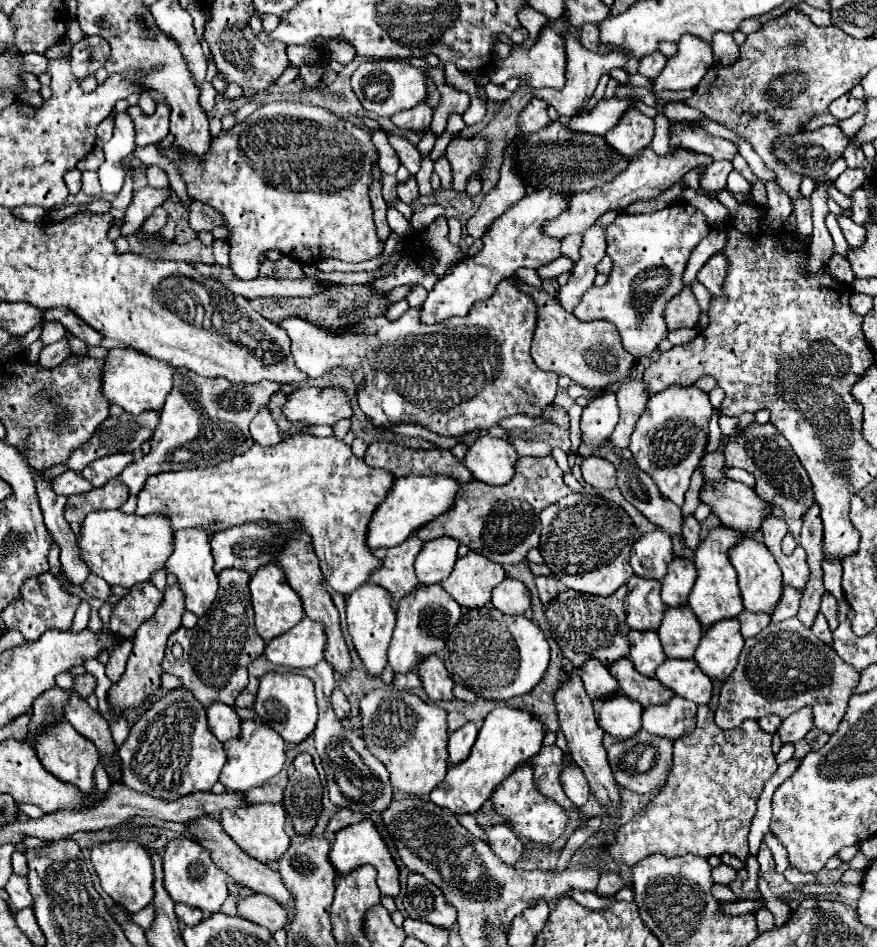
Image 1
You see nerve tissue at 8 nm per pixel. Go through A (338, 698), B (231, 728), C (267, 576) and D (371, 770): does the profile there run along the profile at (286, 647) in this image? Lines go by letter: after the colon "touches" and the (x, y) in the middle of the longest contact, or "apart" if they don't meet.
A: apart
B: apart
C: touches (285, 631)
D: touches (317, 663)

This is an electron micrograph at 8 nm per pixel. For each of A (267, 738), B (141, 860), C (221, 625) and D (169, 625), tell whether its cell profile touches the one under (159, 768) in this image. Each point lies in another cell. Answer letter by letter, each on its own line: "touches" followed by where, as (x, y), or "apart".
A: touches (224, 762)
B: apart
C: touches (194, 695)
D: touches (155, 696)

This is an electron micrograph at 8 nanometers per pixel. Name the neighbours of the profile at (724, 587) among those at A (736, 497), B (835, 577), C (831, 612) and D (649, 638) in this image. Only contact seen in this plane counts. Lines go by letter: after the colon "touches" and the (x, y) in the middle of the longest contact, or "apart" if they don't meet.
A: touches (735, 528)
B: apart
C: apart
D: apart

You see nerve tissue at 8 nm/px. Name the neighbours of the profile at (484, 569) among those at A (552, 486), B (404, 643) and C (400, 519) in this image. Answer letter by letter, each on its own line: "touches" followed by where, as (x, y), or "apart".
A: touches (487, 557)
B: touches (451, 595)
C: apart

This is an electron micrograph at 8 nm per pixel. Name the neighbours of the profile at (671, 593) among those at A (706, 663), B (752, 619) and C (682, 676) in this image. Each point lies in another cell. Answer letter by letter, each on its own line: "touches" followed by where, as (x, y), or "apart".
A: apart
B: apart
C: apart

